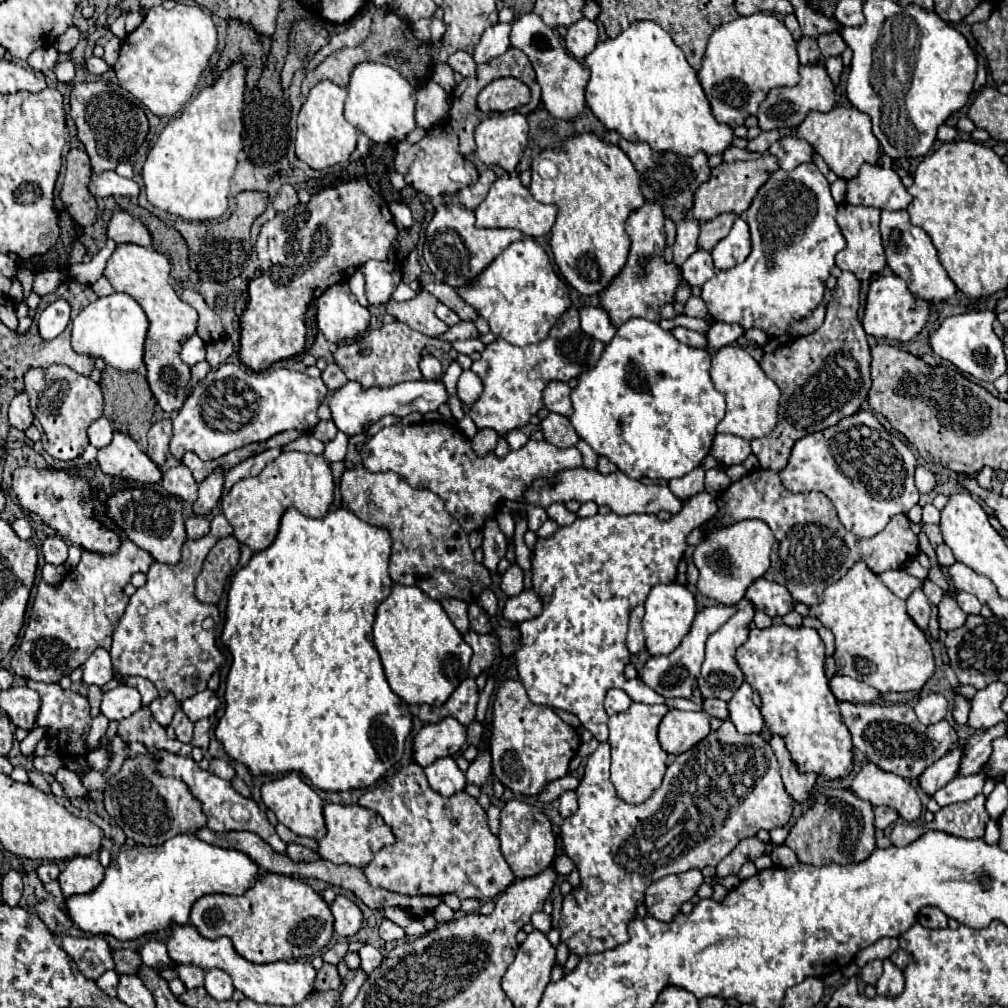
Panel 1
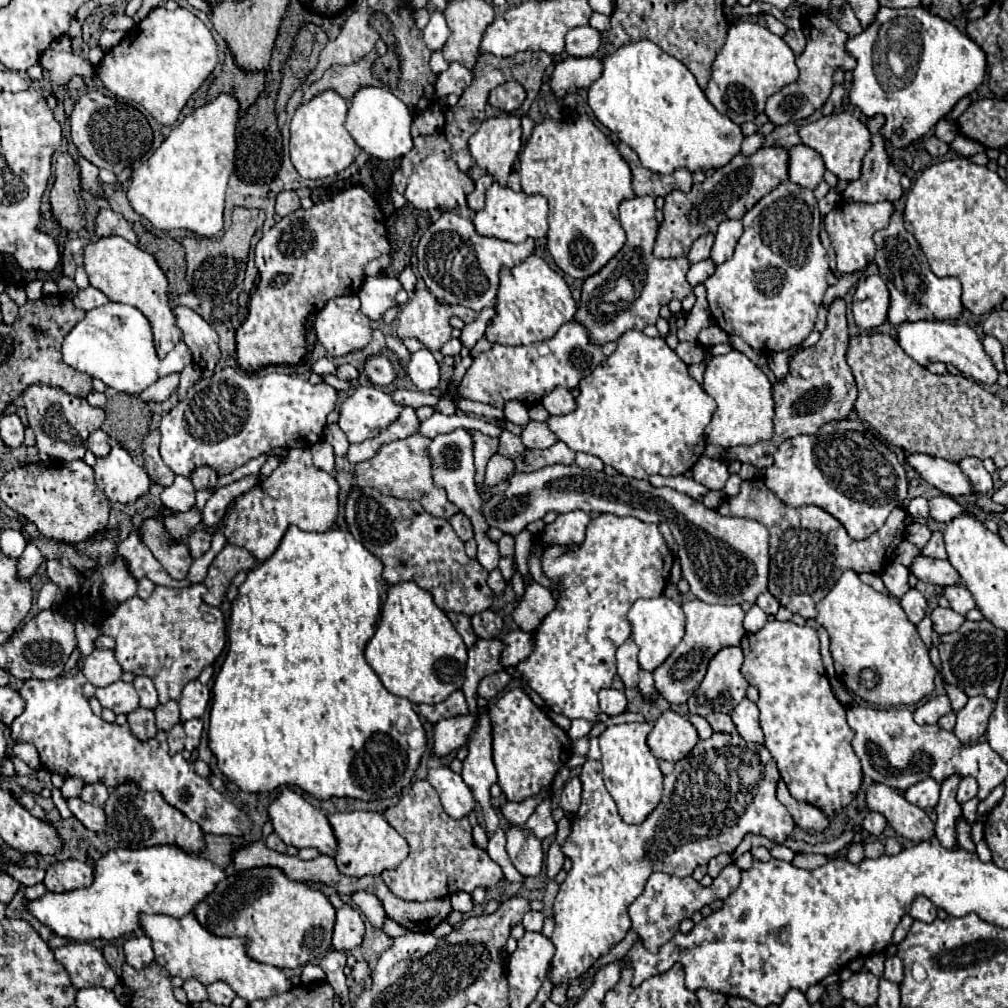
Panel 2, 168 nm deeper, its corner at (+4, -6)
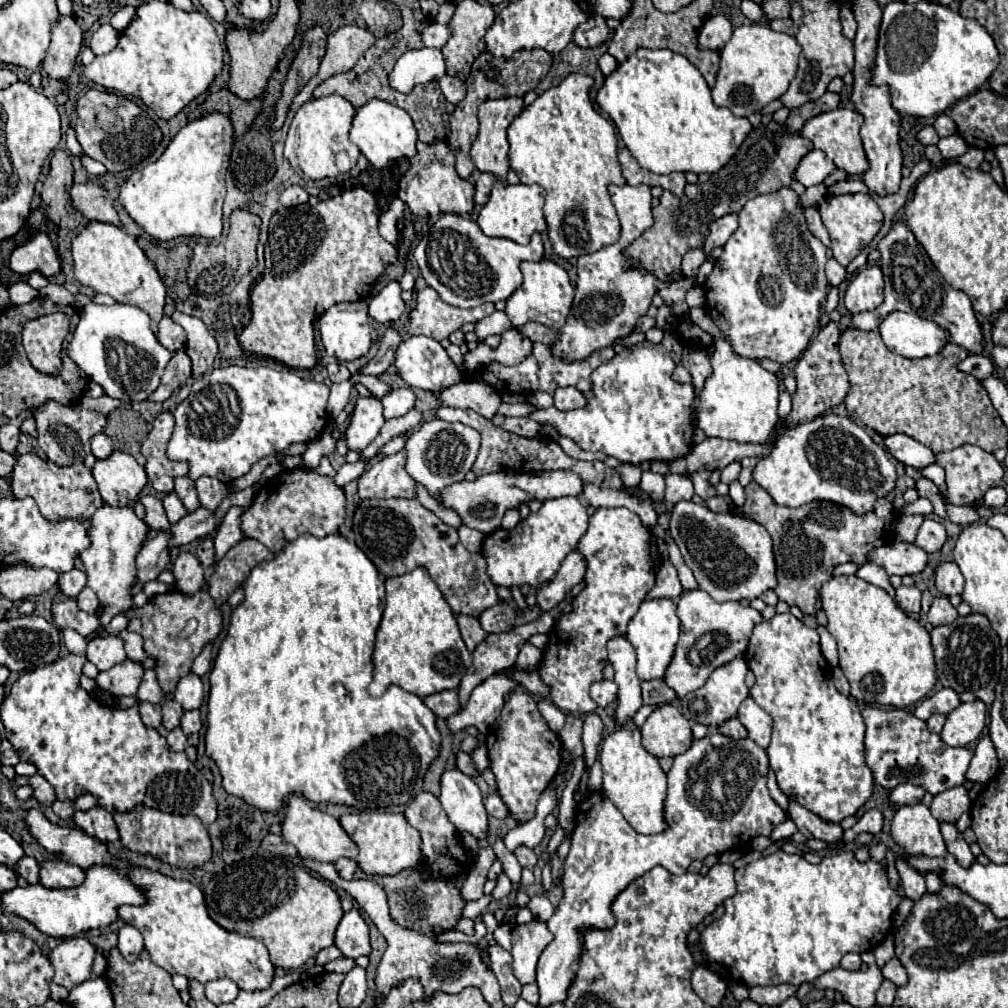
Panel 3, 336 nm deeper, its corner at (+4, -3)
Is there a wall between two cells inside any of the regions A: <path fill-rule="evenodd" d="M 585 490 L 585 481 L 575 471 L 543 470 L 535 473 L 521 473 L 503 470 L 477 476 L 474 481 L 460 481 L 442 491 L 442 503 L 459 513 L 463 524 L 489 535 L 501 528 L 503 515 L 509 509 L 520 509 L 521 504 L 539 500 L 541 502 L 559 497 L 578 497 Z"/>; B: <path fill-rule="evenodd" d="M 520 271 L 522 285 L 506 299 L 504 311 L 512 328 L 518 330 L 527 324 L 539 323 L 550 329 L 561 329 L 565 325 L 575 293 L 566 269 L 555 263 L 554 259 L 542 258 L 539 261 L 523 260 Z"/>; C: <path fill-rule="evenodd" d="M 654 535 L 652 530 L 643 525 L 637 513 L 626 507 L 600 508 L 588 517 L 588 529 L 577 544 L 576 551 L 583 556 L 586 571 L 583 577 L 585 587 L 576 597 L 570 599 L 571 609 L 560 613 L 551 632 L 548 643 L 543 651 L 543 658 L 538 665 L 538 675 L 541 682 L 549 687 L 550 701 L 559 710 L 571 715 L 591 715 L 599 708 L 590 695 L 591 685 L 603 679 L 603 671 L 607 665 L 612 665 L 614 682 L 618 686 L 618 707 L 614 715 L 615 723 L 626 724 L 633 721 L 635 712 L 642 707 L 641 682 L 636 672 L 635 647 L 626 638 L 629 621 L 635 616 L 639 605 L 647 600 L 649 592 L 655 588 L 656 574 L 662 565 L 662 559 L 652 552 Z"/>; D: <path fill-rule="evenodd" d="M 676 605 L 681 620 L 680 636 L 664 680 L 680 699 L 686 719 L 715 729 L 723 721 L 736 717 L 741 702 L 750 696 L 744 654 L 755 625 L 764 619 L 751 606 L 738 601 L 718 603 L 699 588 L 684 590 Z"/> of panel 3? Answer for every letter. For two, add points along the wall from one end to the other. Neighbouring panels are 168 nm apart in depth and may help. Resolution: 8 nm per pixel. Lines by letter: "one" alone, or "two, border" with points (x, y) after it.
A: one
B: one
C: two, border (625, 636), (615, 636), (606, 645), (606, 653), (610, 664)
D: two, border (743, 656), (737, 656), (717, 666), (700, 687), (692, 690), (680, 699)

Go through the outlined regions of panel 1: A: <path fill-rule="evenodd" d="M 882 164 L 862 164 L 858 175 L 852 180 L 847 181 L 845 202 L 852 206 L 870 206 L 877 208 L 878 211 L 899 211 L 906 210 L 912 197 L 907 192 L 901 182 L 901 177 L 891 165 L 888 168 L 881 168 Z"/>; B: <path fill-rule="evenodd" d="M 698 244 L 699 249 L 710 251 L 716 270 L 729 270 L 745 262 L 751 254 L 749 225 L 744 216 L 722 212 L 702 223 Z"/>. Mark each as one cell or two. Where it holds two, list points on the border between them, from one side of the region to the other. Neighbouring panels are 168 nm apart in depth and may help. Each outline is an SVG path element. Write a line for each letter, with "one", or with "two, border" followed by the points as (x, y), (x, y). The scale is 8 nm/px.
A: one
B: two, border (740, 216), (734, 220), (728, 232), (709, 250)

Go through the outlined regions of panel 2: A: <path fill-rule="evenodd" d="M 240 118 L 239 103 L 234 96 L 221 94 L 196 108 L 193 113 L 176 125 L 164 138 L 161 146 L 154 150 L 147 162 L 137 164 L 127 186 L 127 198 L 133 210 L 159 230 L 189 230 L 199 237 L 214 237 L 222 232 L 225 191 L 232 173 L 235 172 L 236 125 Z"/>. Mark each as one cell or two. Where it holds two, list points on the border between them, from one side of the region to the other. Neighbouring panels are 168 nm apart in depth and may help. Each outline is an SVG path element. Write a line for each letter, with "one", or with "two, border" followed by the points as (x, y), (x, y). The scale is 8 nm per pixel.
A: one

